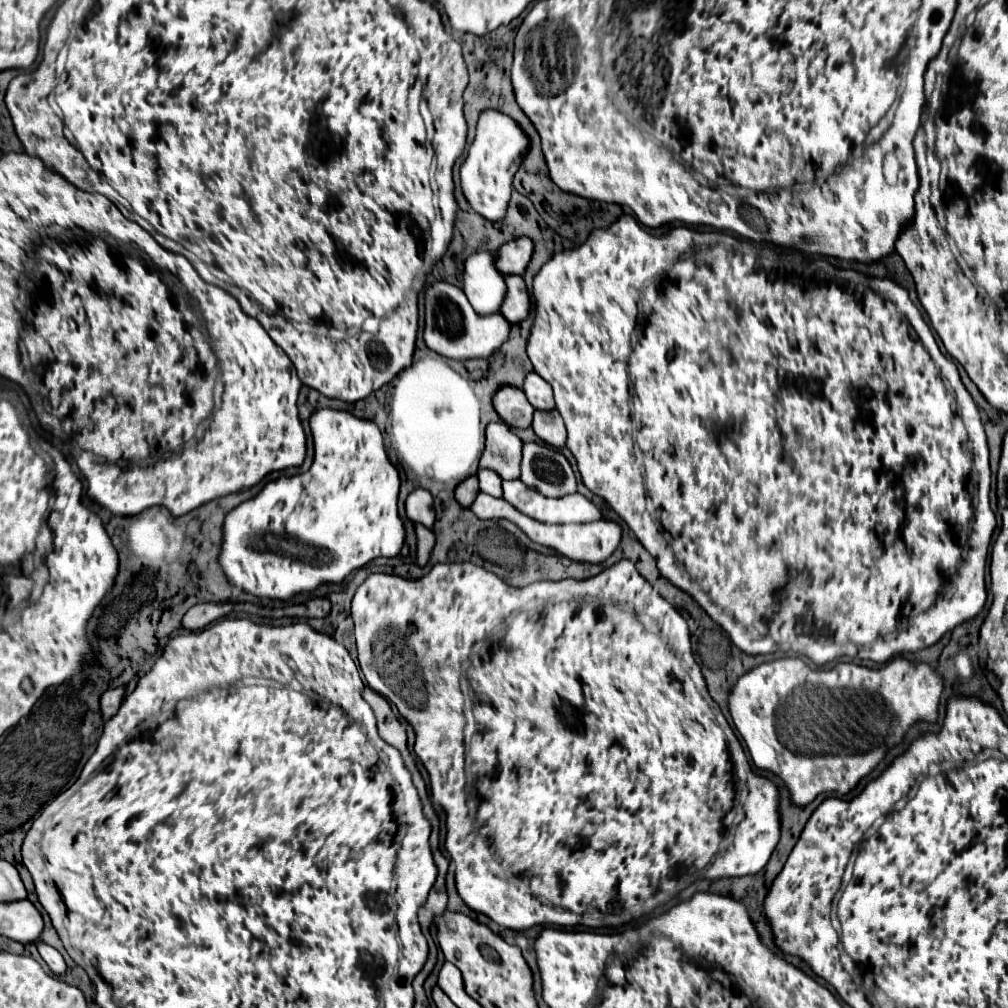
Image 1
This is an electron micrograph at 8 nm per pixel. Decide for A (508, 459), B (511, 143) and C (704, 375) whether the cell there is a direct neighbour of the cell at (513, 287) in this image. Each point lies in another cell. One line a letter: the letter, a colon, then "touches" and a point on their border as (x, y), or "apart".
A: apart
B: apart
C: touches (531, 304)

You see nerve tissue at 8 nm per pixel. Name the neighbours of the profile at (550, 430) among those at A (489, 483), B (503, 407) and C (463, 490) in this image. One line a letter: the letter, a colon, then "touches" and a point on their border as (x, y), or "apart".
A: apart
B: touches (532, 418)
C: apart

